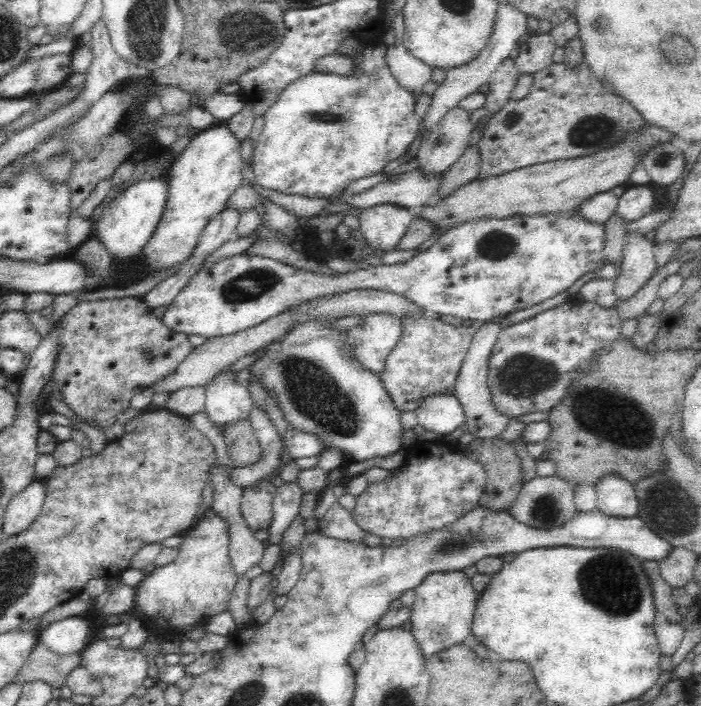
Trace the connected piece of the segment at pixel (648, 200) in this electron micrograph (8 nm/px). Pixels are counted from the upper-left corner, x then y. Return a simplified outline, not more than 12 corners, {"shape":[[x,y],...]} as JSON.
{"shape":[[637,185],[618,197],[615,211],[632,222],[658,204],[654,188]]}

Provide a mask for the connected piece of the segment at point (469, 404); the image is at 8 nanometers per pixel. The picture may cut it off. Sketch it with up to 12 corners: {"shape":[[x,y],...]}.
{"shape":[[497,319],[475,330],[453,394],[468,432],[501,438],[511,417],[496,409],[487,381],[502,329]]}

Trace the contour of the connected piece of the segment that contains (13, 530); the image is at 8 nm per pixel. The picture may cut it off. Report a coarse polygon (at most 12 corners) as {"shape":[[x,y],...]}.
{"shape":[[34,478],[7,504],[7,536],[26,530],[42,511],[46,478]]}

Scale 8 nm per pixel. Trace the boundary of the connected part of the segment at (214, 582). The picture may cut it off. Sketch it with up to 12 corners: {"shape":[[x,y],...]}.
{"shape":[[211,508],[135,587],[162,642],[228,609],[237,584]]}

